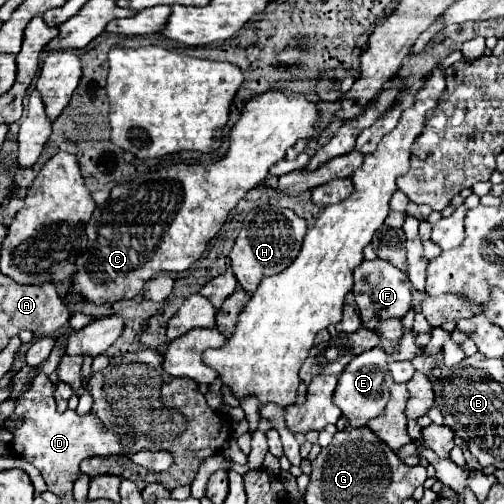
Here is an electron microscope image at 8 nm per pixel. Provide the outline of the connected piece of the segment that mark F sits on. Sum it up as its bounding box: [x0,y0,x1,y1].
[352,259,412,329]

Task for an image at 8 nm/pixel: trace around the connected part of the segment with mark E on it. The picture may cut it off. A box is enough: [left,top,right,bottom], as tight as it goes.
[334,347,394,427]

